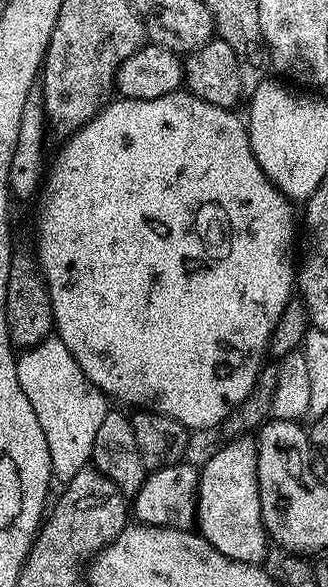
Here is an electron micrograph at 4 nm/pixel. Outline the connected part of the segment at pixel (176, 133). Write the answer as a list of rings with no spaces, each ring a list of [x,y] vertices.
[[[178,92],[178,93],[176,93],[176,94],[168,94],[168,95],[167,95],[167,96],[155,96],[155,100],[135,100],[135,99],[134,99],[134,98],[123,98],[123,97],[118,97],[118,98],[117,98],[117,99],[116,99],[116,100],[113,100],[113,101],[110,101],[110,103],[109,103],[109,105],[107,105],[107,106],[104,106],[104,108],[102,108],[102,110],[101,110],[101,111],[99,111],[99,113],[98,113],[98,114],[97,114],[97,115],[96,115],[96,116],[94,116],[94,117],[93,117],[93,119],[92,119],[92,120],[90,120],[90,121],[89,121],[89,122],[88,122],[88,124],[87,124],[87,125],[86,125],[86,126],[80,126],[80,128],[79,128],[79,129],[77,129],[77,131],[76,131],[76,132],[74,132],[74,133],[73,133],[73,134],[70,134],[70,135],[68,135],[68,138],[67,138],[67,141],[66,141],[66,142],[69,142],[69,143],[67,143],[67,144],[66,144],[66,146],[65,146],[65,147],[63,147],[63,148],[62,148],[62,150],[61,150],[61,151],[59,151],[59,152],[58,152],[58,154],[57,154],[57,159],[55,159],[55,160],[54,160],[54,162],[51,162],[51,165],[50,165],[50,166],[49,166],[49,167],[48,167],[48,170],[47,170],[47,177],[46,177],[46,178],[45,178],[45,179],[44,179],[44,182],[43,182],[43,190],[44,190],[44,193],[46,193],[46,192],[47,192],[47,193],[49,193],[49,195],[47,195],[47,196],[46,196],[46,198],[45,198],[45,207],[43,207],[43,208],[42,208],[42,210],[41,210],[41,223],[39,223],[39,224],[38,224],[38,226],[37,226],[37,250],[36,250],[36,249],[35,249],[35,257],[36,257],[36,259],[37,259],[37,261],[38,261],[38,263],[39,263],[39,265],[40,265],[40,268],[41,268],[41,277],[42,277],[42,278],[44,278],[44,279],[45,279],[45,284],[46,284],[46,286],[48,286],[48,287],[49,287],[49,299],[50,299],[50,300],[51,300],[51,308],[52,308],[52,309],[53,309],[53,324],[54,324],[54,327],[55,327],[55,334],[56,334],[56,337],[58,337],[58,338],[60,338],[60,339],[61,339],[61,342],[62,342],[62,343],[63,343],[63,344],[67,344],[67,352],[71,352],[71,356],[75,356],[75,360],[76,360],[76,361],[77,361],[77,362],[78,362],[78,363],[79,363],[79,365],[81,365],[81,367],[82,367],[82,368],[83,368],[83,372],[84,372],[84,373],[85,373],[85,375],[86,375],[86,376],[87,376],[87,378],[88,378],[88,380],[89,380],[89,382],[90,382],[90,383],[91,383],[91,384],[95,384],[95,385],[96,385],[96,386],[97,386],[97,387],[98,387],[98,388],[99,388],[99,389],[101,389],[101,391],[102,391],[102,392],[103,392],[103,393],[104,393],[104,394],[105,394],[105,395],[106,395],[106,396],[108,396],[108,397],[109,397],[109,398],[110,398],[110,399],[113,399],[113,400],[116,400],[116,398],[118,398],[118,400],[119,400],[119,401],[121,401],[121,402],[126,402],[126,404],[125,404],[125,403],[121,403],[121,404],[124,404],[124,405],[125,405],[125,406],[126,406],[126,407],[129,407],[129,406],[133,406],[133,407],[132,407],[132,408],[152,408],[152,409],[153,409],[153,410],[154,410],[154,411],[155,411],[155,412],[159,412],[159,413],[160,413],[160,414],[162,414],[162,415],[163,415],[163,416],[171,416],[171,420],[179,420],[179,424],[183,424],[183,425],[184,425],[184,426],[185,426],[185,427],[186,427],[186,428],[188,428],[188,429],[189,429],[189,430],[190,430],[190,431],[193,431],[193,432],[196,432],[196,430],[209,430],[209,429],[211,429],[211,428],[212,428],[212,426],[217,426],[217,425],[219,425],[219,424],[220,424],[220,422],[221,422],[221,421],[223,421],[223,420],[224,420],[224,418],[225,418],[225,417],[227,417],[227,416],[228,416],[228,414],[229,414],[229,413],[231,413],[231,412],[232,412],[232,410],[237,410],[237,409],[239,409],[239,408],[240,408],[240,406],[241,406],[241,405],[243,405],[243,404],[244,404],[244,402],[245,402],[245,401],[247,401],[247,400],[248,400],[248,398],[249,398],[249,393],[251,393],[251,392],[252,392],[252,390],[253,390],[253,389],[255,389],[255,388],[256,388],[256,386],[257,386],[257,377],[259,377],[259,376],[260,376],[260,374],[261,374],[261,365],[263,365],[263,364],[264,364],[264,362],[265,362],[265,358],[266,358],[266,359],[267,359],[267,355],[268,355],[268,354],[269,354],[269,344],[270,344],[270,342],[272,342],[272,340],[273,340],[273,333],[274,333],[274,332],[275,332],[275,331],[276,331],[276,330],[277,330],[277,326],[278,326],[278,325],[279,325],[279,323],[280,323],[280,322],[281,322],[281,317],[282,317],[282,316],[283,316],[283,312],[284,312],[284,311],[285,311],[285,309],[286,309],[286,308],[287,308],[287,304],[288,304],[288,303],[289,303],[289,299],[290,299],[290,298],[292,298],[292,297],[294,297],[294,294],[295,294],[295,258],[294,258],[294,262],[293,262],[293,209],[295,209],[295,206],[294,206],[294,203],[293,203],[293,202],[292,202],[292,201],[290,201],[290,199],[288,199],[288,198],[286,198],[286,196],[285,196],[285,194],[284,194],[284,192],[283,192],[283,191],[282,191],[282,190],[280,190],[280,188],[279,188],[279,187],[277,187],[277,185],[276,185],[276,184],[274,184],[274,182],[272,182],[272,181],[271,181],[271,180],[270,180],[270,179],[269,179],[269,178],[268,178],[268,177],[267,177],[267,175],[265,175],[265,173],[264,173],[264,172],[263,172],[263,168],[259,168],[259,160],[255,160],[255,152],[254,152],[254,151],[253,151],[253,149],[252,149],[252,148],[251,148],[251,144],[250,144],[250,143],[249,143],[249,131],[248,131],[248,129],[247,129],[247,126],[246,126],[246,123],[245,123],[245,122],[244,122],[244,121],[242,121],[242,119],[241,119],[241,122],[240,122],[240,120],[239,120],[239,119],[237,119],[237,118],[236,118],[236,116],[235,116],[235,115],[236,115],[236,113],[234,113],[234,111],[233,111],[233,110],[224,110],[224,109],[223,109],[223,108],[219,108],[219,107],[218,107],[218,106],[216,106],[216,105],[215,105],[215,104],[207,104],[207,100],[199,100],[199,99],[198,99],[198,98],[196,98],[196,97],[195,97],[195,96],[194,96],[194,95],[193,95],[193,94],[191,94],[191,93],[188,93],[188,92]]]

